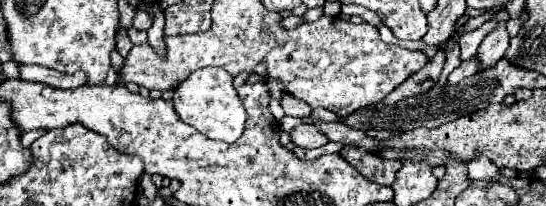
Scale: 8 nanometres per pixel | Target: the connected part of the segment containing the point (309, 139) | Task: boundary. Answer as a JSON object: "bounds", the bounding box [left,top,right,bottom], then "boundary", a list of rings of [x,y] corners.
{"bounds":[290,124,328,150],"boundary":[[[300,124],[300,126],[296,126],[296,128],[290,132],[290,138],[292,138],[292,142],[294,142],[296,146],[300,146],[300,148],[304,148],[304,150],[308,150],[308,148],[320,148],[320,146],[324,146],[324,144],[328,142],[326,136],[322,136],[322,132],[316,132],[316,128],[310,126],[310,124]]]}

